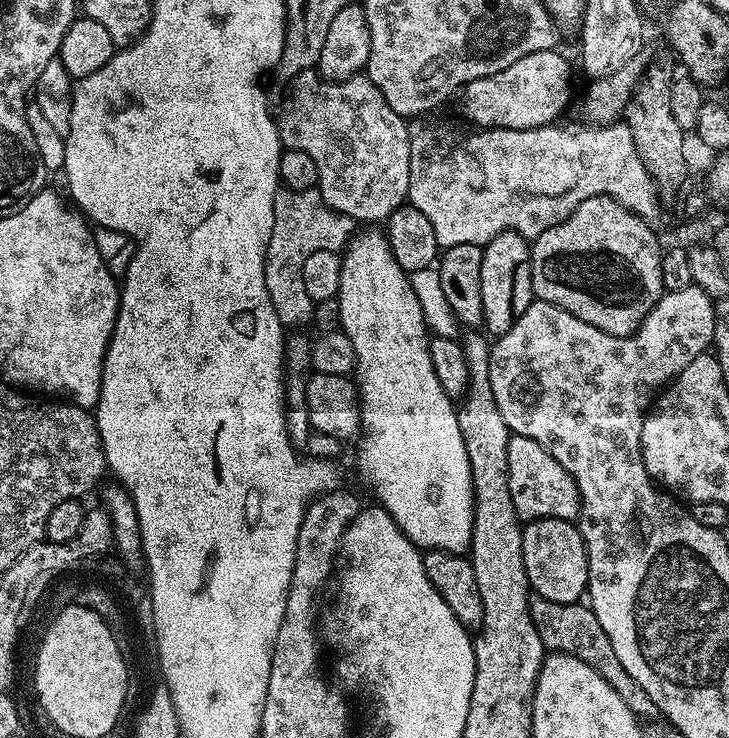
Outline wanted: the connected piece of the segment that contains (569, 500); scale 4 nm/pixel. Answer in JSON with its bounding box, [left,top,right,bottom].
[508,434,581,522]

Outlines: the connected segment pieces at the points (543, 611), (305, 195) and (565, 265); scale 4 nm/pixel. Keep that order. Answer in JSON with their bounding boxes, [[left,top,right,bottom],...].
[[530,595,657,718],[264,187,353,326],[531,195,664,336]]

